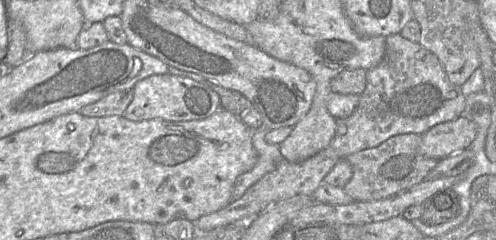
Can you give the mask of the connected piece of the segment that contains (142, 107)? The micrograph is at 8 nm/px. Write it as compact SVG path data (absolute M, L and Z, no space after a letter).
M171 74L151 75L133 87L133 99L123 116L131 121L162 119L166 121L192 121L205 119L221 109L219 95L208 86L190 78Z

